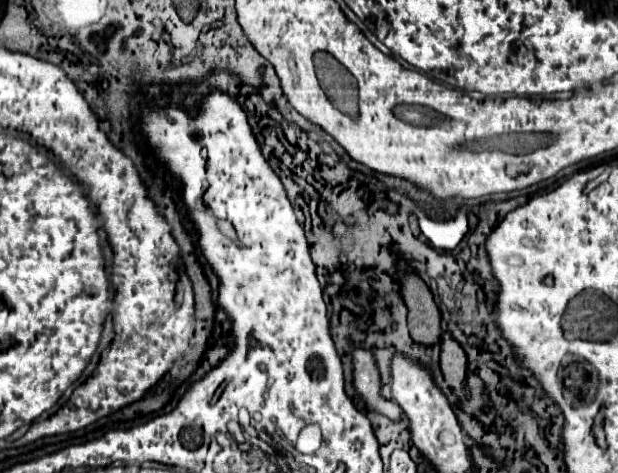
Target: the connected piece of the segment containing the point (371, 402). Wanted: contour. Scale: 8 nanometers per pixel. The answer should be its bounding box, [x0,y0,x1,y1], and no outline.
[352,349,402,421]

